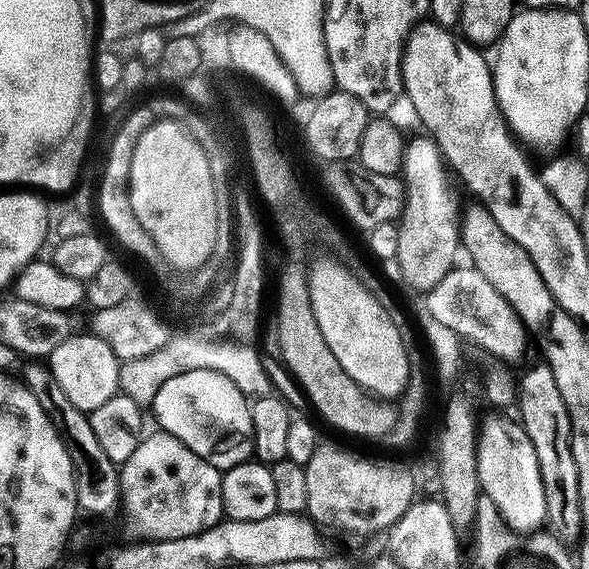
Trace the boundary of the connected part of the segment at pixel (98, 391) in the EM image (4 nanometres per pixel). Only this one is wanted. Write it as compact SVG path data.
M89 331L75 332L68 339L64 339L60 347L50 352L48 364L52 375L56 375L56 383L60 383L64 395L68 395L68 399L72 399L72 403L76 403L76 407L83 409L87 415L96 407L108 403L108 399L112 399L114 394L119 392L118 357L112 351L112 347L104 343L104 339L94 336Z

